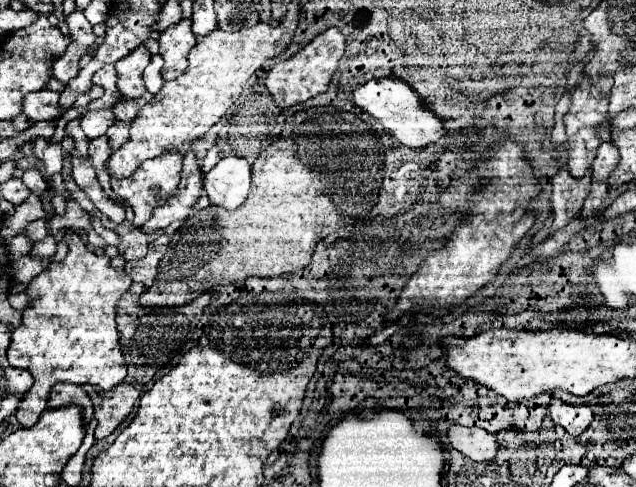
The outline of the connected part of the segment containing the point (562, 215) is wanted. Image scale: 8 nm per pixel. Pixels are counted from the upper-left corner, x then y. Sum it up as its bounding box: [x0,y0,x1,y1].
[551,169,591,229]

